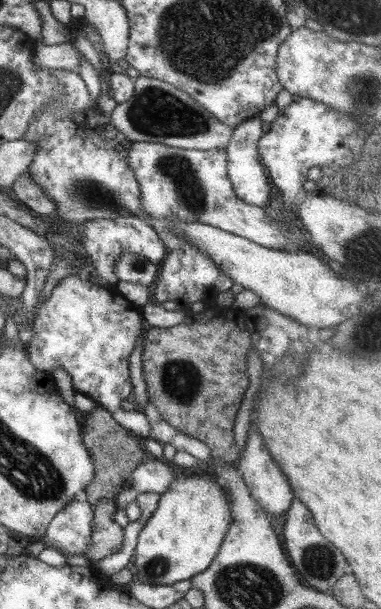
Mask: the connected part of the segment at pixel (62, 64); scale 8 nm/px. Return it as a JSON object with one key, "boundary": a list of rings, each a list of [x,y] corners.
{"boundary":[[[70,41],[53,44],[53,46],[45,46],[45,44],[37,42],[32,56],[35,65],[40,68],[76,72],[82,66],[82,62],[80,62],[82,54]]]}

